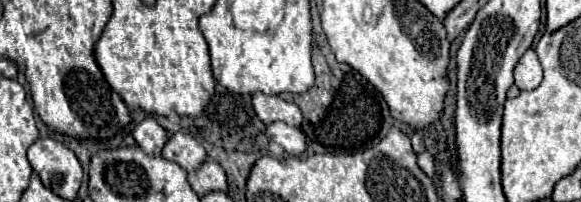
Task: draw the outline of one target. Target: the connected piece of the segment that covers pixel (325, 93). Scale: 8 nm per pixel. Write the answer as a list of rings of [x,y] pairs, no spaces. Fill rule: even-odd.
[[[317,45],[313,47],[313,67],[315,67],[315,85],[307,93],[303,93],[303,95],[285,93],[281,97],[287,97],[287,101],[295,101],[299,105],[299,109],[303,111],[305,119],[309,119],[311,123],[319,123],[325,117],[325,111],[331,105],[331,101],[339,89],[339,81],[331,73],[331,69]]]

